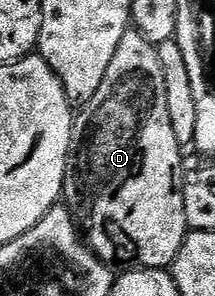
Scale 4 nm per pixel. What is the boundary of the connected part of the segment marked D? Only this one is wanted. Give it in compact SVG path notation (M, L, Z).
M130 28L126 30L123 40L119 40L119 48L115 48L115 56L111 56L111 68L107 68L107 76L103 76L103 84L99 84L99 92L95 92L95 96L91 96L91 100L80 107L79 113L73 119L69 164L65 167L64 205L68 206L76 225L80 229L81 226L85 229L84 241L102 263L126 262L124 264L126 267L143 270L164 270L172 267L179 248L183 248L186 234L190 233L187 212L183 212L181 154L183 154L183 147L179 144L179 140L175 140L175 132L171 128L171 115L167 113L167 84L163 84L163 67L159 64L157 47L152 46L137 30Z

